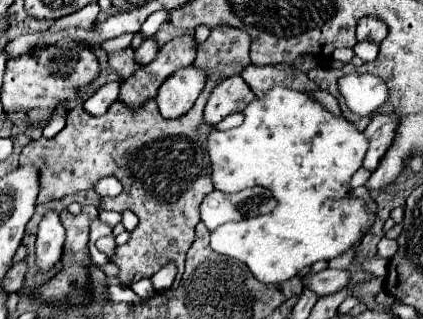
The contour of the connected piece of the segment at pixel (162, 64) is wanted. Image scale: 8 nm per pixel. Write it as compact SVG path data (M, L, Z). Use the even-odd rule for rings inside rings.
M189 35L169 41L149 65L141 65L129 79L121 83L119 99L133 109L143 107L149 99L155 99L161 83L167 77L193 63L197 53L193 41L195 39Z

